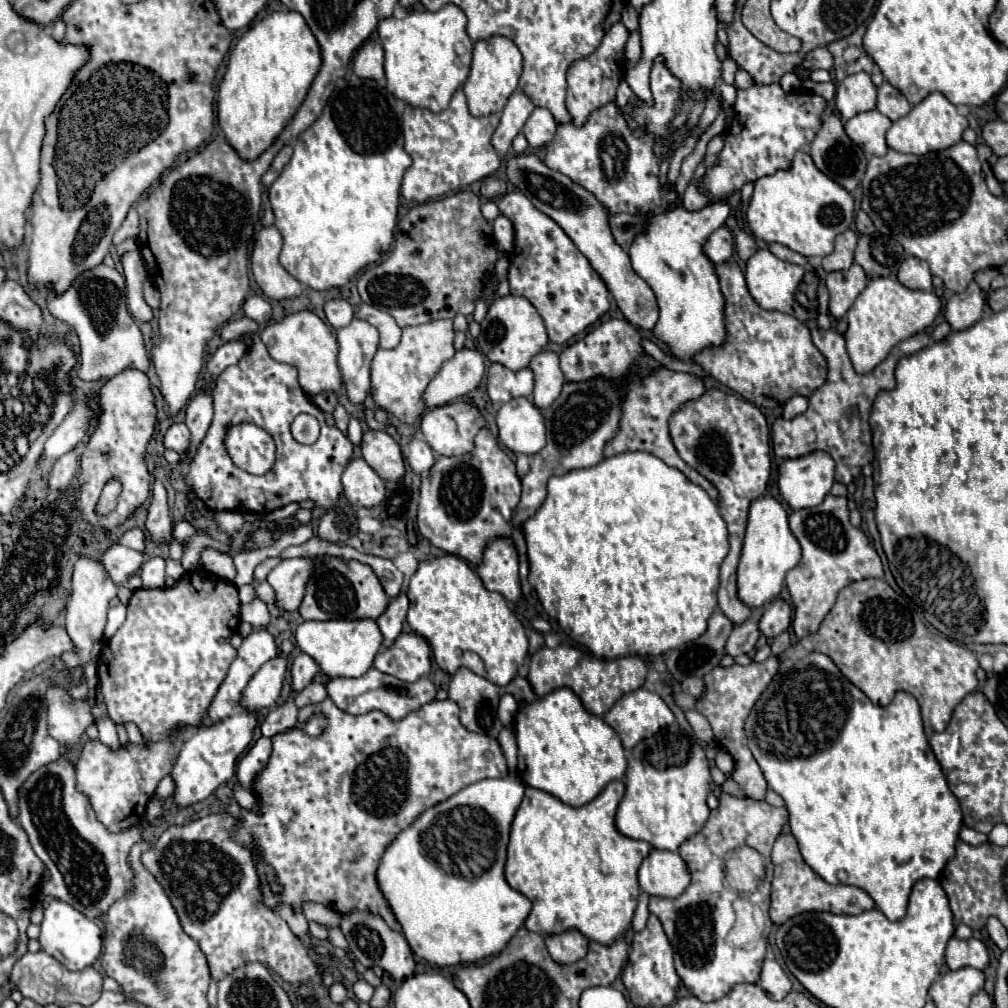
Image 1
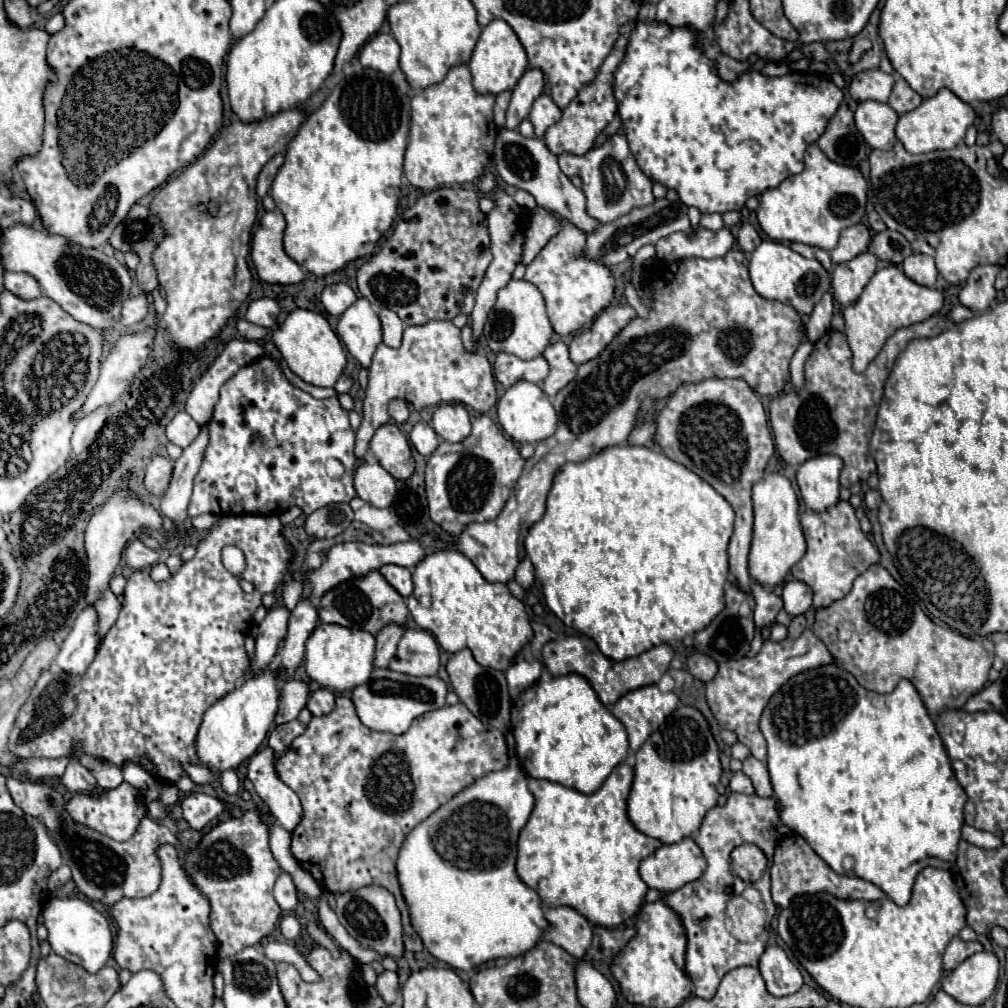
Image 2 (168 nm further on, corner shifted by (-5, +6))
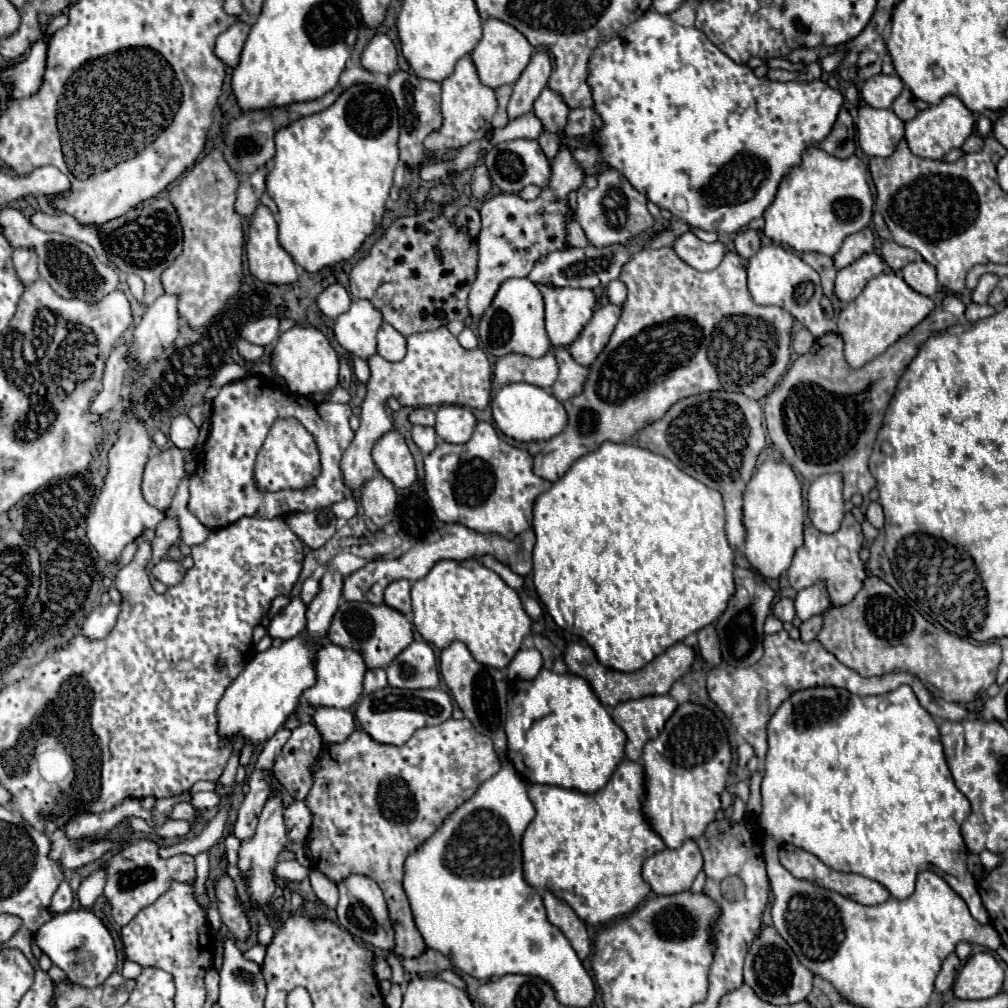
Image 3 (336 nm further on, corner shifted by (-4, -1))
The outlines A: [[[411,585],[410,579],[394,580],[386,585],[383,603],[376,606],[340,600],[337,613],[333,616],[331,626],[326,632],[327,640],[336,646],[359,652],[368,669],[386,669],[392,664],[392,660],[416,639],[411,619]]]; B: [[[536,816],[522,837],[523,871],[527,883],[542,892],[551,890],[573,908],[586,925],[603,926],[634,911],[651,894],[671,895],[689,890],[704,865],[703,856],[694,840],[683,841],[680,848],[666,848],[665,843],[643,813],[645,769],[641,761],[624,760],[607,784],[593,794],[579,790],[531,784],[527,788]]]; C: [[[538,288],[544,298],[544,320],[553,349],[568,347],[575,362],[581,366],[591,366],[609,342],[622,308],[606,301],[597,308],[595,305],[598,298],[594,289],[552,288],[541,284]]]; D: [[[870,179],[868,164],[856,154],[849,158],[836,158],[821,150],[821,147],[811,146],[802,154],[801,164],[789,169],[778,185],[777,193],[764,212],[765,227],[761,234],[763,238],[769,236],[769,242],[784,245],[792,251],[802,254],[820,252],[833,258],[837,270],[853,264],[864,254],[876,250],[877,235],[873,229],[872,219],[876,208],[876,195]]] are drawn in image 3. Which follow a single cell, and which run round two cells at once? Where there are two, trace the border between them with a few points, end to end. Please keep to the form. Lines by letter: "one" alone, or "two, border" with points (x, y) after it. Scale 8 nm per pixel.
A: two, border (383, 602), (397, 610), (410, 616)
B: two, border (665, 848), (653, 853), (641, 867), (641, 877), (650, 886), (651, 893)
C: two, border (596, 307), (580, 333), (567, 346)
D: two, border (870, 226), (868, 225), (859, 231), (850, 233), (842, 241), (838, 250), (831, 256)

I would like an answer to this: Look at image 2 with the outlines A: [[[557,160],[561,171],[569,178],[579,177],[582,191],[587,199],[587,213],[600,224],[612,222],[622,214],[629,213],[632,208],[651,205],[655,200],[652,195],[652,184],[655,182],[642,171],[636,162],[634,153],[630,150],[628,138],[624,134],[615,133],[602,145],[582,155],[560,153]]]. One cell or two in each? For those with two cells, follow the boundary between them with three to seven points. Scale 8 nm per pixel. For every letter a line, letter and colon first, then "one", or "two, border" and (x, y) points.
A: one

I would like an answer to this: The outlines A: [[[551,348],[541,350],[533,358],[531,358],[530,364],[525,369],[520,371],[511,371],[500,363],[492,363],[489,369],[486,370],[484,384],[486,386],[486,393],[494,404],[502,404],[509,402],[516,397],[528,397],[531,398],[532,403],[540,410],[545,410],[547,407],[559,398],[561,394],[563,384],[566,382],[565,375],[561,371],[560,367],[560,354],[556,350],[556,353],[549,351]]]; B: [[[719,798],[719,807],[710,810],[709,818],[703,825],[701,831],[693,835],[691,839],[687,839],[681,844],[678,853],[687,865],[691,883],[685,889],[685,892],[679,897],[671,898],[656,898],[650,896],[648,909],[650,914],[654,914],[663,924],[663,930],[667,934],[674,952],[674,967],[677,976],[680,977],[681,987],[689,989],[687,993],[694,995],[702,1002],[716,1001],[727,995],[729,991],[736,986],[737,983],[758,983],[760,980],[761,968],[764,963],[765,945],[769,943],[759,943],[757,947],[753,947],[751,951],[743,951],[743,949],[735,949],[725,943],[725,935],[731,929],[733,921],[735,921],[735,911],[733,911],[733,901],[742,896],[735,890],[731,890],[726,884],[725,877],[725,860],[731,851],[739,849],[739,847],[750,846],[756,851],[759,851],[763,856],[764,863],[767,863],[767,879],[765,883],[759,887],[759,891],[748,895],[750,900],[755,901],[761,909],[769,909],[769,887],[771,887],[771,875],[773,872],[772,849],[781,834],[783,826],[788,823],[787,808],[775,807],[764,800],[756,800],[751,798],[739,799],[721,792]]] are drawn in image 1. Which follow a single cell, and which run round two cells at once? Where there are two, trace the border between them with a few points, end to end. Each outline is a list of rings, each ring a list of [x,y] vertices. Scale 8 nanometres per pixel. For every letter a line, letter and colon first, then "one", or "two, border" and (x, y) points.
A: two, border (528, 365), (533, 373), (531, 397)
B: one

